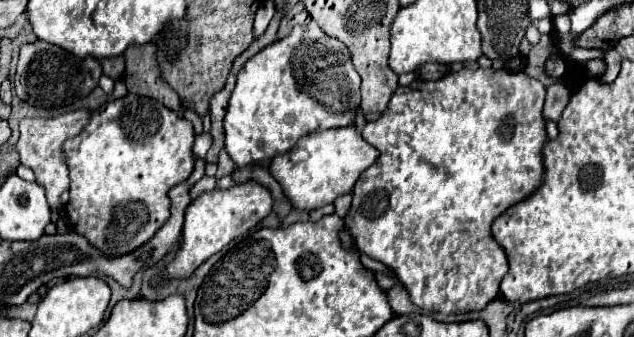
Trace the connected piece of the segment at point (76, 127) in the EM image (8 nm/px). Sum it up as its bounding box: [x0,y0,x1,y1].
[18,109,90,207]

